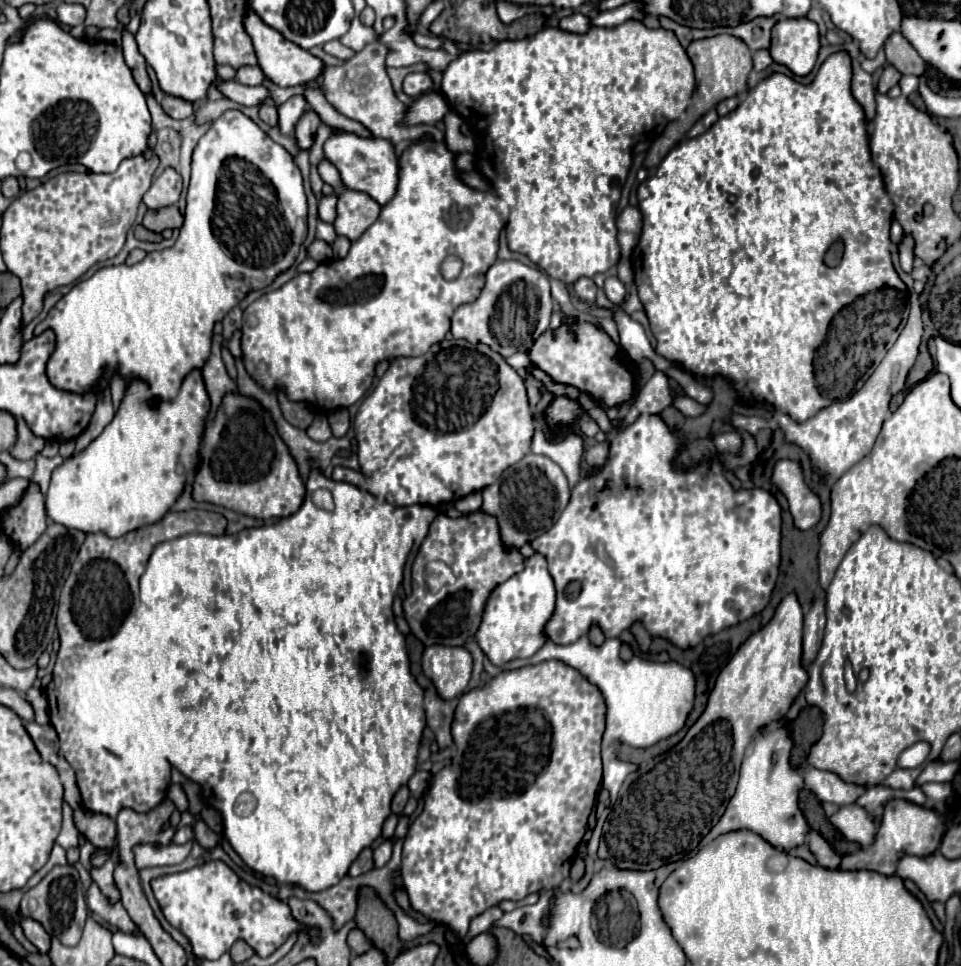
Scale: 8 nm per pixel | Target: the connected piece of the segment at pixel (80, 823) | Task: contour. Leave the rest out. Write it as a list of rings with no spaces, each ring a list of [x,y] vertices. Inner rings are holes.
[[[84,808],[74,810],[74,822],[80,834],[86,836],[88,842],[94,844],[98,850],[108,850],[116,852],[116,822],[110,816],[94,814]]]

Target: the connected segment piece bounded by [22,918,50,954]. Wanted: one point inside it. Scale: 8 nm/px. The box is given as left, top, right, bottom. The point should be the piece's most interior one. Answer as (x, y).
(34, 932)

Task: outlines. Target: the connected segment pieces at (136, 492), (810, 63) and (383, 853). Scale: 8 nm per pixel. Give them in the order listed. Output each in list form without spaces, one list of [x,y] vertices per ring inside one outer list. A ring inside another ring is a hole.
[[[194,368],[182,382],[180,392],[174,398],[158,398],[156,392],[144,380],[130,380],[124,390],[120,408],[112,422],[94,438],[82,452],[66,458],[54,468],[50,488],[46,492],[48,518],[82,532],[104,532],[110,538],[118,538],[140,526],[154,524],[170,510],[176,498],[186,486],[188,472],[196,470],[196,458],[202,442],[202,428],[210,412],[210,398],[202,384],[200,368]]]
[[[806,16],[798,20],[782,18],[772,28],[770,56],[798,76],[806,76],[814,68],[820,48],[818,26]]]
[[[382,842],[376,850],[374,850],[374,868],[382,868],[392,856],[392,842]]]

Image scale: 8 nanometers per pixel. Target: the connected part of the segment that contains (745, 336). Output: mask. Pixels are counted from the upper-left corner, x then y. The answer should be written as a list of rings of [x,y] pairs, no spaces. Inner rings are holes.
[[[844,50],[830,54],[824,60],[824,64],[818,68],[818,74],[810,84],[800,84],[786,74],[778,72],[770,74],[768,78],[758,82],[756,88],[748,90],[746,100],[740,102],[734,112],[718,118],[716,124],[712,124],[712,128],[708,128],[704,134],[676,144],[668,152],[668,156],[660,162],[656,172],[650,178],[646,178],[638,190],[644,228],[640,242],[632,254],[632,266],[634,266],[638,296],[648,314],[652,334],[656,336],[658,342],[656,352],[670,362],[680,362],[682,368],[688,370],[690,374],[696,376],[720,374],[734,382],[734,388],[738,390],[744,404],[746,396],[758,396],[758,400],[770,402],[772,406],[790,414],[796,422],[812,418],[820,408],[836,400],[842,400],[850,394],[850,392],[820,392],[818,382],[814,380],[814,354],[822,344],[822,340],[826,338],[834,314],[862,294],[876,292],[880,288],[906,290],[906,284],[896,274],[890,258],[890,224],[894,218],[894,204],[890,196],[886,196],[882,174],[870,160],[866,116],[862,106],[854,100],[850,92],[850,80],[852,80],[852,66],[850,66],[850,56]],[[836,242],[842,242],[844,252],[840,262],[834,268],[830,268],[824,262],[824,256],[828,248]]]

